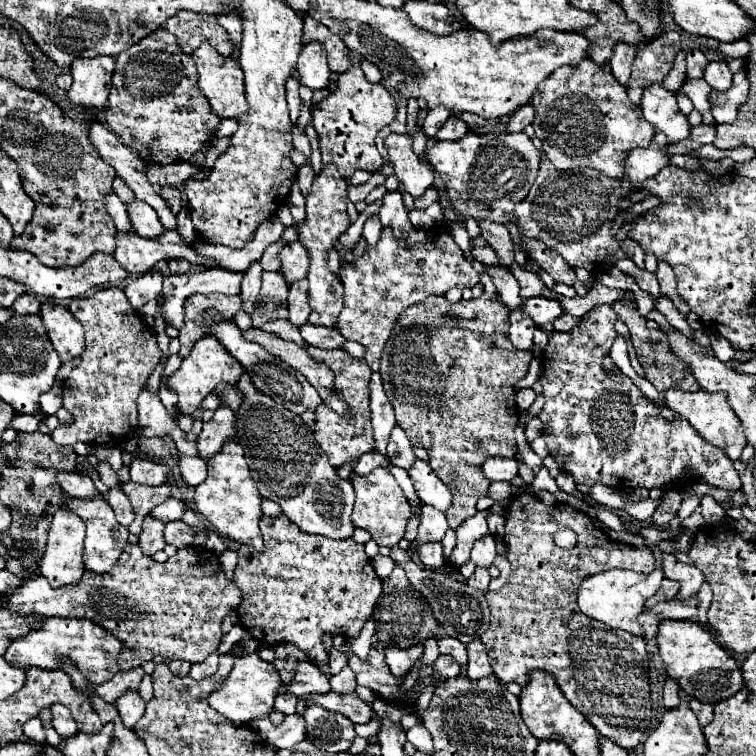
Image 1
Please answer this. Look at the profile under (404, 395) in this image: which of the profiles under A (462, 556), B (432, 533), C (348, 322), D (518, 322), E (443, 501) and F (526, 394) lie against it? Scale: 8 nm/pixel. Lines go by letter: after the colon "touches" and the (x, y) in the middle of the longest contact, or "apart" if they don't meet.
A: touches (465, 519)
B: touches (446, 519)
C: touches (396, 321)
D: touches (509, 336)
E: touches (442, 484)
F: touches (514, 403)

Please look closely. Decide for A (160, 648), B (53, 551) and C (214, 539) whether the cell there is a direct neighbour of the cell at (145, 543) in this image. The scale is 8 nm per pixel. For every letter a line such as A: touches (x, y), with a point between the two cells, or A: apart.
A: touches (143, 550)
B: apart
C: apart

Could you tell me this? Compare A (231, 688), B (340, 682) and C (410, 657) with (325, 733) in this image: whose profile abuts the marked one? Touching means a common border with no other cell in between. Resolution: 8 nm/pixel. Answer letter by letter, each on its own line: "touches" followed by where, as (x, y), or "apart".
A: apart
B: apart
C: apart

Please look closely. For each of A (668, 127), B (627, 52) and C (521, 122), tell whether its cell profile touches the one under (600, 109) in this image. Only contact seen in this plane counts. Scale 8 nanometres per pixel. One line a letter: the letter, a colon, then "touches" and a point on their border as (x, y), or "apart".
A: touches (646, 119)
B: touches (615, 77)
C: touches (534, 112)

